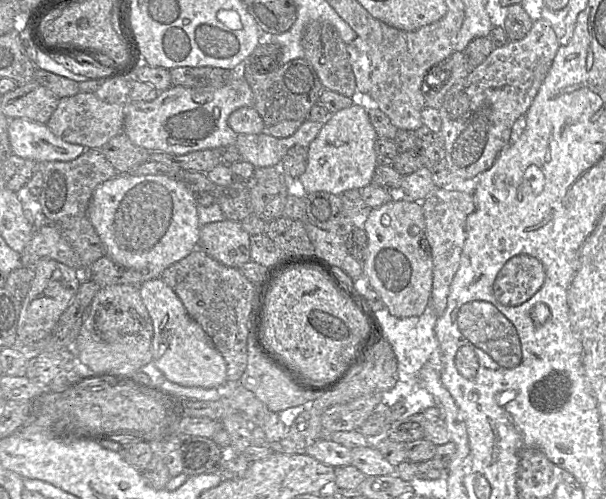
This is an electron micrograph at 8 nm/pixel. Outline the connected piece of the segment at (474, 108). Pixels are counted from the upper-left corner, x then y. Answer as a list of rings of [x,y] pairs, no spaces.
[[[546,20],[533,21],[522,39],[508,41],[504,46],[494,48],[480,65],[473,68],[468,76],[458,80],[446,93],[438,109],[441,117],[439,133],[443,137],[446,164],[456,179],[477,179],[492,167],[498,155],[510,143],[515,122],[523,118],[532,104],[559,46],[559,39]]]

